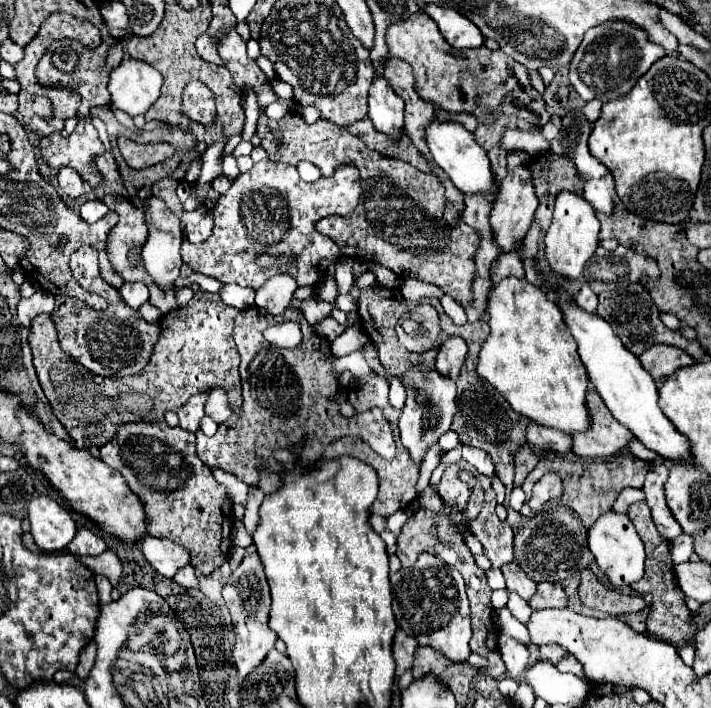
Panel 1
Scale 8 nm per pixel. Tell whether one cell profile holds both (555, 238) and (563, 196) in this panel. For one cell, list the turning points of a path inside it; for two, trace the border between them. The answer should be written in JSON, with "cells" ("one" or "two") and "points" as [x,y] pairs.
{"cells":"one","points":[[557,239],[574,214]]}

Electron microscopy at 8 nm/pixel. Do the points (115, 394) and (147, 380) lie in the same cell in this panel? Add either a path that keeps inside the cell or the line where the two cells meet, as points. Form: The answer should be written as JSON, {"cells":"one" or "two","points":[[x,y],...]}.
{"cells":"one","points":[[126,380]]}

